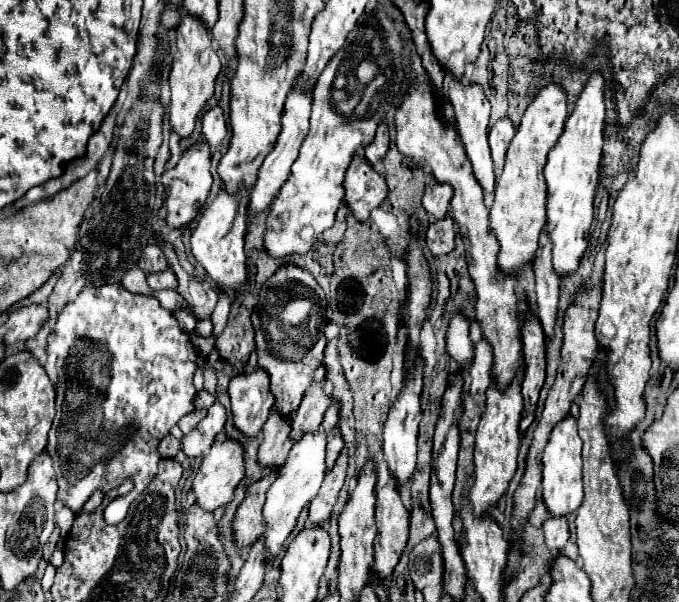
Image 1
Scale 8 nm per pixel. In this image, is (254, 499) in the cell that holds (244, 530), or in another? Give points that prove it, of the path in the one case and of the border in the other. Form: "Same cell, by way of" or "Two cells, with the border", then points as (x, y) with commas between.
Same cell, by way of (249, 515)

